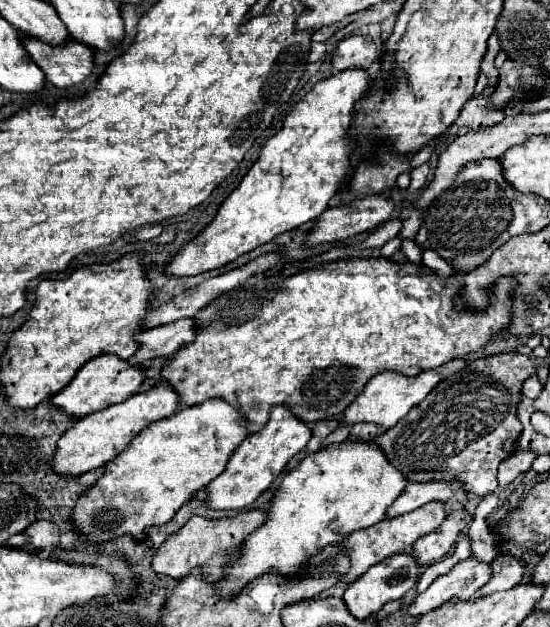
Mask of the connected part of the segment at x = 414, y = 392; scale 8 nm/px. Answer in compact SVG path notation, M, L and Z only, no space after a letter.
M456 358L440 368L432 368L432 370L422 370L416 376L404 376L400 372L380 372L376 374L368 386L364 388L364 392L360 394L360 398L356 398L352 402L352 406L348 406L348 410L342 416L342 424L356 424L356 422L374 422L378 426L384 428L392 428L398 420L402 420L416 404L420 404L428 392L432 392L444 378L452 376L452 372L460 372L468 366L470 362L464 358Z

